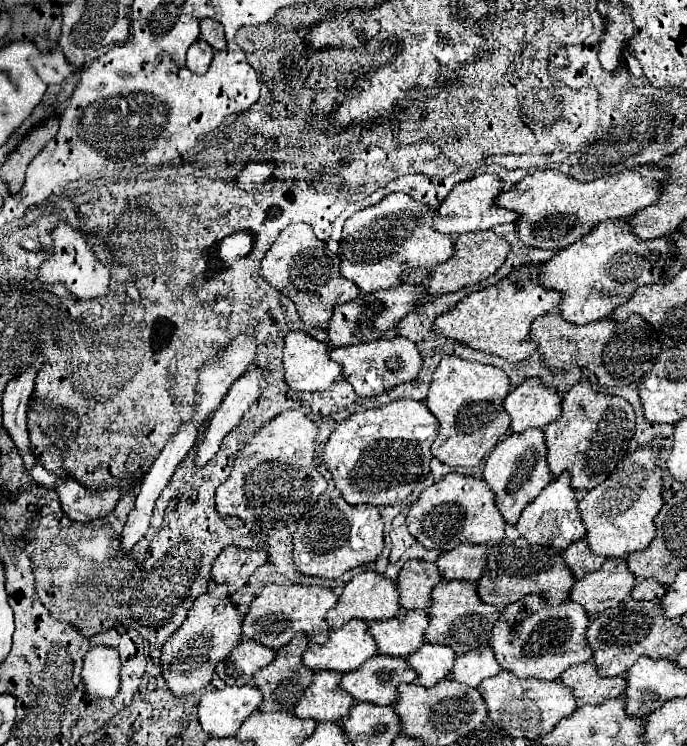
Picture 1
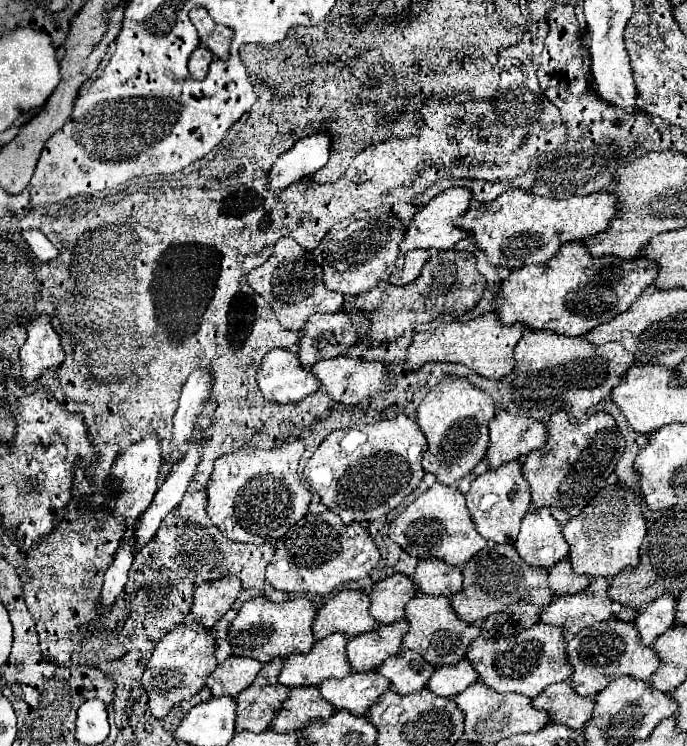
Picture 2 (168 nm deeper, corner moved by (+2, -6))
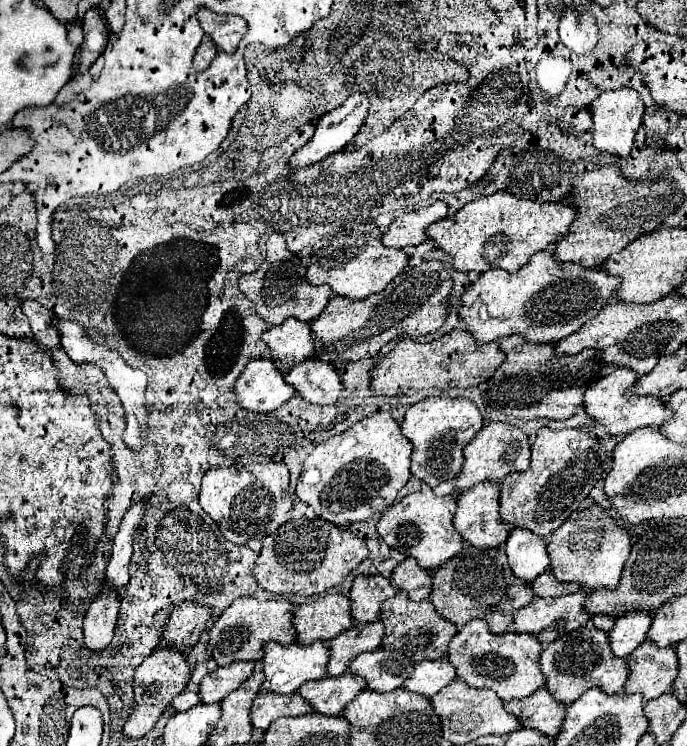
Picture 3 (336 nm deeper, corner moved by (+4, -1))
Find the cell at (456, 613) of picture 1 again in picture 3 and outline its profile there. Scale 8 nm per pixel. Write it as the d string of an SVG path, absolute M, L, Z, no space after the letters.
M397 592L393 598L383 602L381 620L385 624L383 648L405 652L413 662L445 658L447 646L449 646L451 638L457 634L455 624L449 620L443 620L443 616L433 608L433 604L429 600L411 602L407 598L407 594L403 594L403 592Z

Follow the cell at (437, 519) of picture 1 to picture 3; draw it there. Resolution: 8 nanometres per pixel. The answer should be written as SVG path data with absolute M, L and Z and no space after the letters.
M421 490L405 496L399 504L393 504L379 520L377 532L387 546L399 550L405 556L413 556L423 568L439 568L443 562L463 550L463 538L453 526L457 510L457 496L435 496L433 490Z

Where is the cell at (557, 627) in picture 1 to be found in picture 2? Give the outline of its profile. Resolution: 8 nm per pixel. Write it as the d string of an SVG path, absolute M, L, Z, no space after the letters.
M489 615L481 623L481 633L467 647L469 663L479 673L479 681L497 693L519 693L537 697L551 683L569 679L571 669L565 663L565 639L561 627L537 623L529 629L519 629L507 615Z

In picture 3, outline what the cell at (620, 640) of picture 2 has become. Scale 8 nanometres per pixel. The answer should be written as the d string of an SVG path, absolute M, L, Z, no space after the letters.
M583 626L573 634L567 634L551 644L541 656L541 672L547 676L549 692L561 702L575 702L583 692L591 686L601 686L607 694L617 694L623 690L623 682L627 682L627 666L623 666L623 658L615 658L611 654L611 644L607 642L607 632L595 626Z

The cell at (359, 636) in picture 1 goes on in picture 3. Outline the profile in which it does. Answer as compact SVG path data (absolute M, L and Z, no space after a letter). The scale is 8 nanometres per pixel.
M317 640L313 644L289 644L281 646L279 642L267 642L265 646L265 658L263 658L263 672L265 682L263 690L267 692L279 692L279 694L293 694L299 690L303 682L319 680L327 676L327 662L329 662L329 644L323 640Z

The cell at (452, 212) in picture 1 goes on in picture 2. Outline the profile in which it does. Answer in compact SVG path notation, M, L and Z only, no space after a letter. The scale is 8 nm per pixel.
M451 187L451 189L445 189L441 195L433 197L411 219L411 223L409 223L407 231L405 231L405 237L403 237L401 245L399 245L401 253L407 253L411 249L429 249L429 247L443 251L443 249L451 249L451 245L455 245L459 239L465 239L467 233L461 231L461 229L457 229L457 227L453 227L453 219L457 219L459 215L463 215L467 211L469 203L471 203L471 191L469 189L453 189Z

